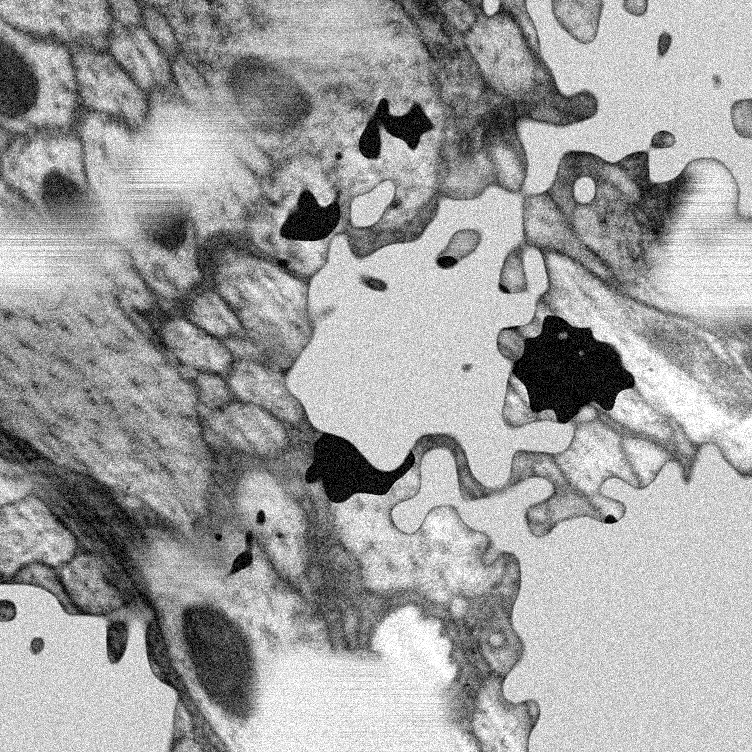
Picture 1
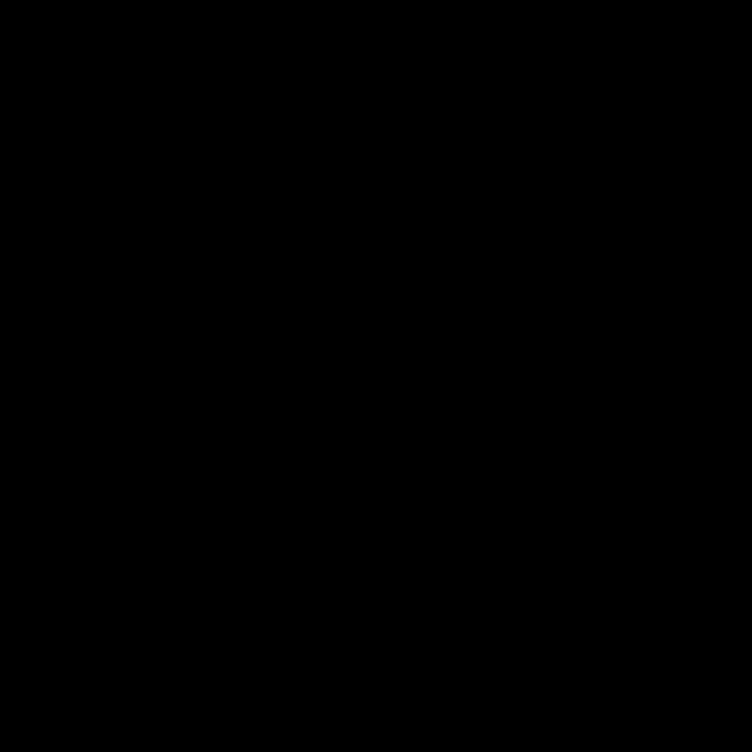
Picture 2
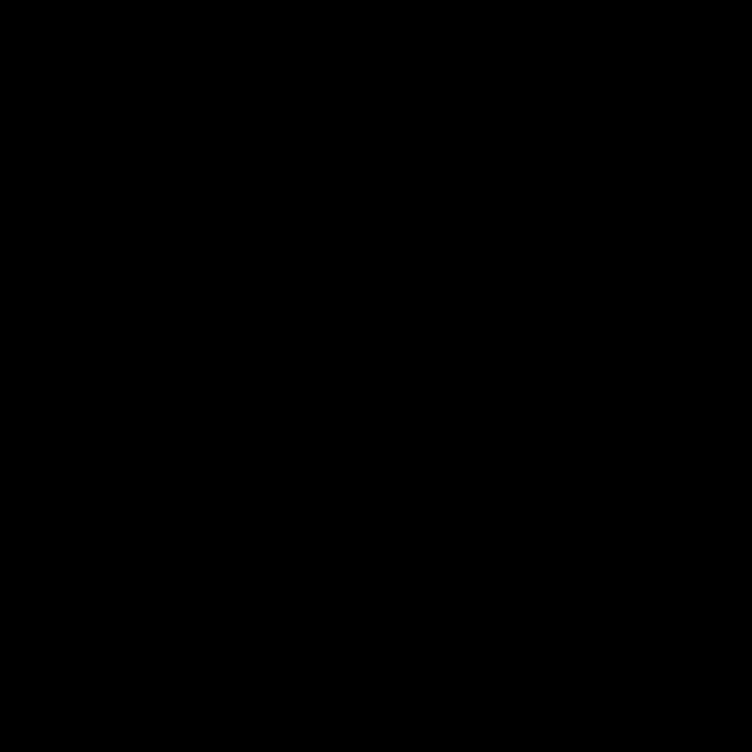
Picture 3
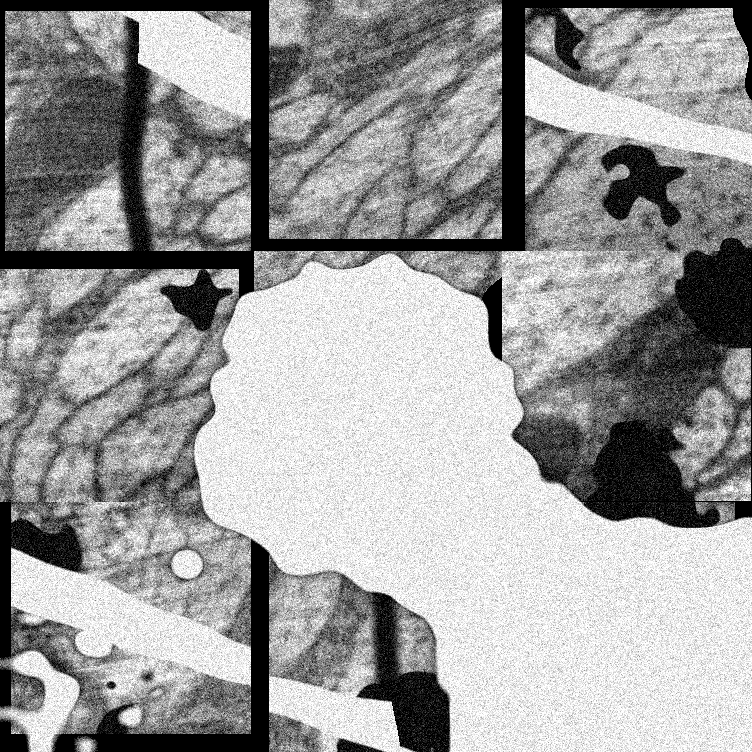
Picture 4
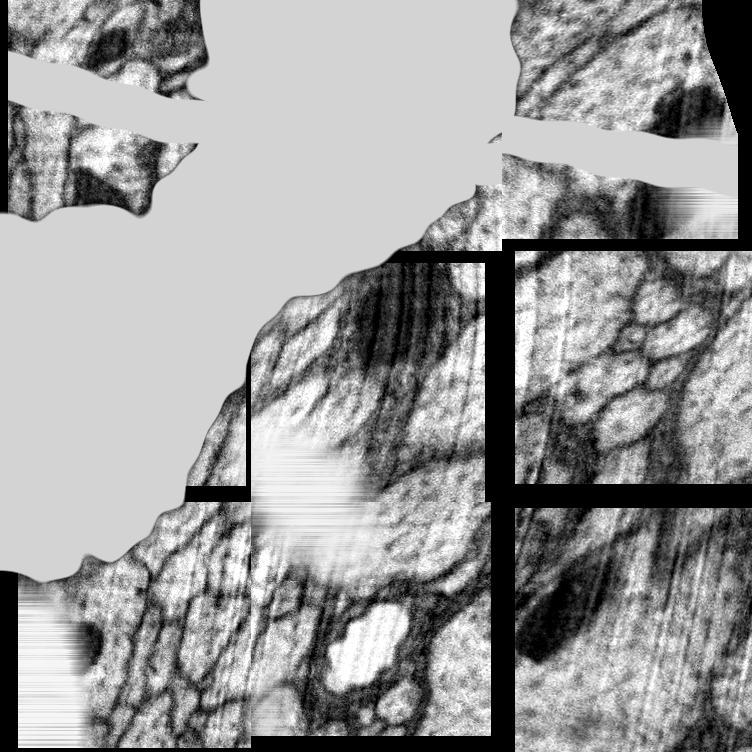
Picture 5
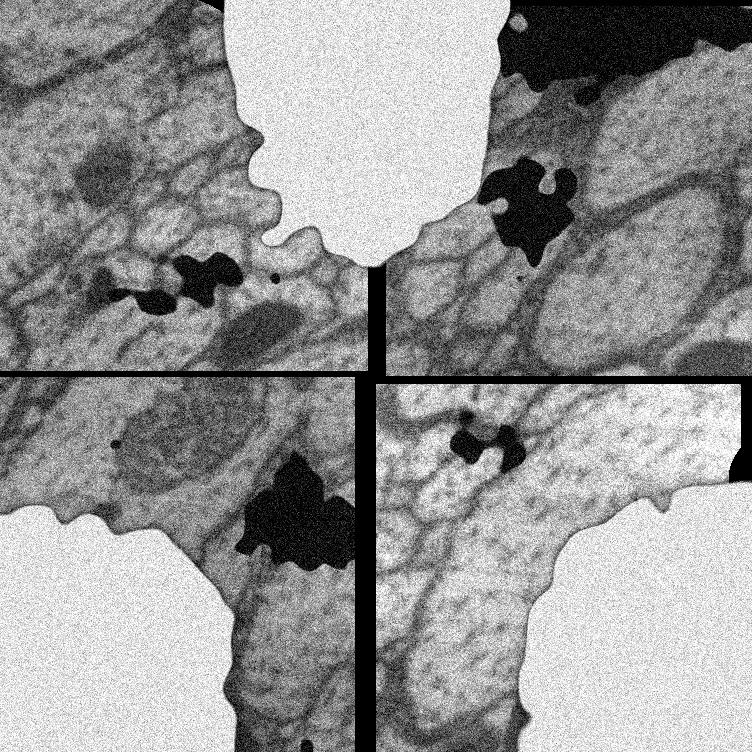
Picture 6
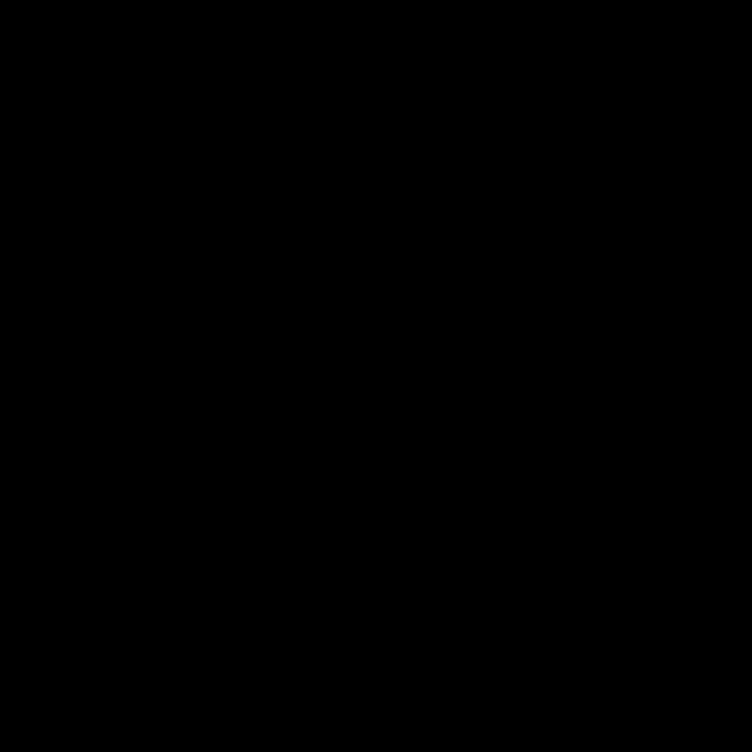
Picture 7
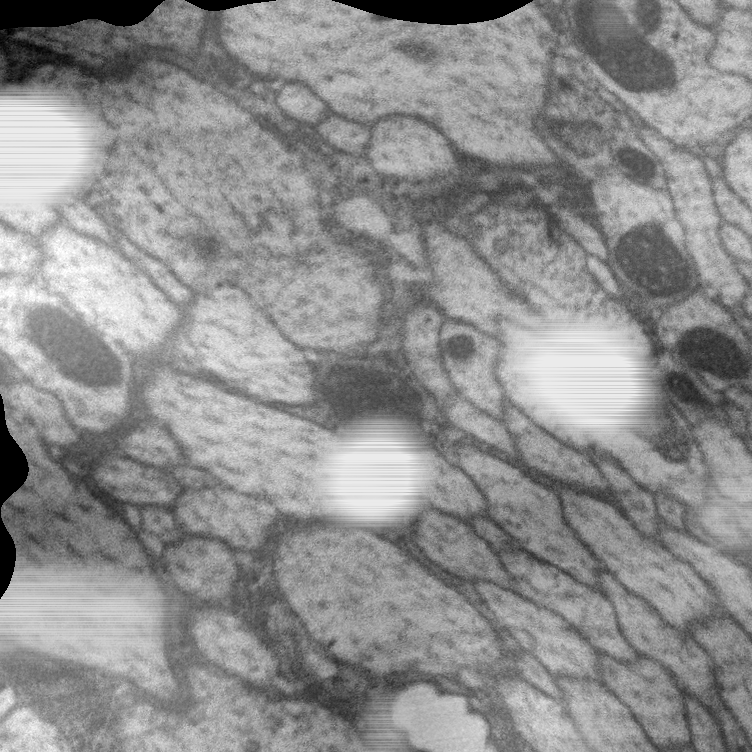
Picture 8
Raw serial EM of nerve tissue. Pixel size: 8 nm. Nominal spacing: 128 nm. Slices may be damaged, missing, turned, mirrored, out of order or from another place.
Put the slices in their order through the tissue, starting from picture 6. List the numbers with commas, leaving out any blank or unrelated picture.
6, 4, 1, 8, 5

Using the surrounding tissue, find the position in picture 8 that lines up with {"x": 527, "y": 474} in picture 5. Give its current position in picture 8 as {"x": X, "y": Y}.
{"x": 280, "y": 572}

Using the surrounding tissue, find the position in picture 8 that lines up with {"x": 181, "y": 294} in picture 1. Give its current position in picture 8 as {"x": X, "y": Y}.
{"x": 138, "y": 437}

